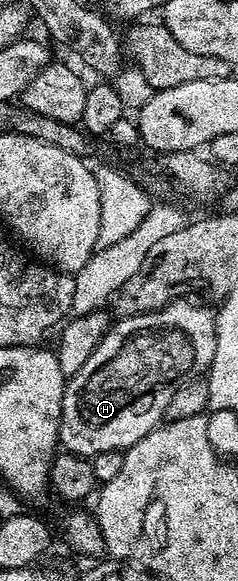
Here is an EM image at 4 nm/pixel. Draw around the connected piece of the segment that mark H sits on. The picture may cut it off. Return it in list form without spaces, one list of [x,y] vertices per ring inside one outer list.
[[[179,298],[164,308],[157,308],[154,312],[143,312],[140,316],[124,316],[111,323],[110,329],[106,331],[104,338],[96,346],[96,350],[92,350],[88,362],[84,362],[84,366],[80,366],[80,370],[76,370],[76,374],[67,379],[64,398],[62,399],[60,426],[58,427],[58,442],[65,451],[77,456],[92,458],[96,454],[122,452],[130,448],[136,442],[140,442],[140,438],[144,438],[144,434],[148,434],[163,423],[168,402],[172,402],[172,394],[176,394],[178,387],[189,380],[199,379],[209,369],[212,358],[216,354],[216,316],[213,311],[209,312],[204,305],[189,304],[190,302],[189,299]]]

